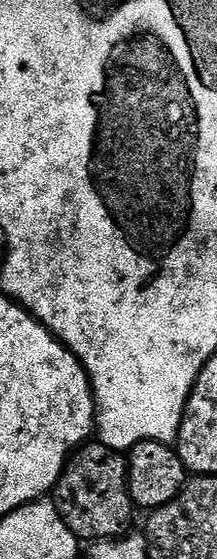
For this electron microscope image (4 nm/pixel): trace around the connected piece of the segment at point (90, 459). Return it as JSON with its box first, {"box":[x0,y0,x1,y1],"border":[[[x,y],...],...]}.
{"box":[52,440,136,543],"border":[[[91,440],[78,447],[66,462],[64,472],[54,485],[52,499],[64,524],[83,543],[121,538],[131,529],[136,507],[128,492],[127,455]]]}

